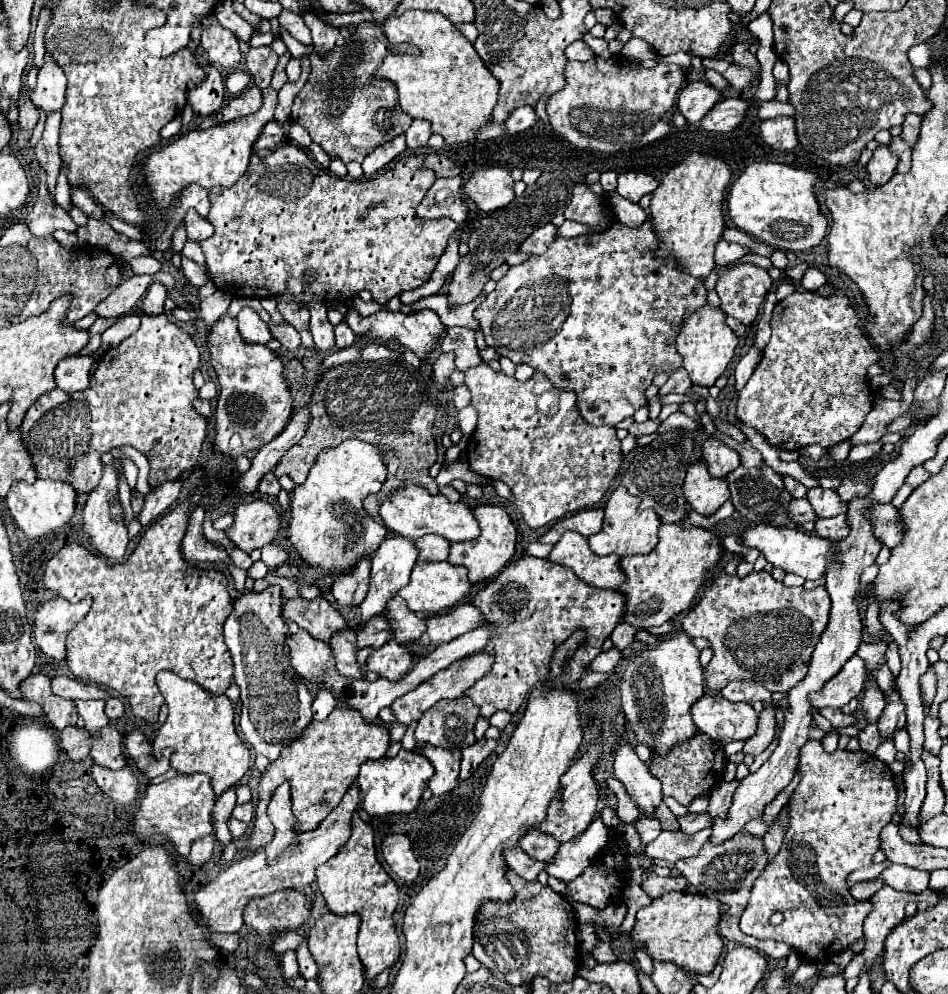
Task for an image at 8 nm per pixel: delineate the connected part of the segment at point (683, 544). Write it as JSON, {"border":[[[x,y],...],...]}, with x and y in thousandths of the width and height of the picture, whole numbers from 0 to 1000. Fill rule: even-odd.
{"border":[[[699,527],[695,531],[695,545],[687,557],[659,559],[653,563],[653,569],[661,577],[655,592],[651,592],[659,600],[659,618],[655,620],[655,626],[670,630],[674,634],[682,634],[685,630],[697,630],[704,624],[712,622],[714,618],[723,616],[733,604],[739,588],[744,586],[746,575],[756,569],[758,561],[761,561],[761,547],[752,535],[733,529],[720,529],[720,527]]]}

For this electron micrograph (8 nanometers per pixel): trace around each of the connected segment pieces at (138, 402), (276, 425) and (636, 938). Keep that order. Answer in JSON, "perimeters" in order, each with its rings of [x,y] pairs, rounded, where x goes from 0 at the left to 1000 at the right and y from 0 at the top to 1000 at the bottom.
{"perimeters":[[[[176,316],[168,318],[149,318],[149,330],[130,342],[126,348],[109,356],[102,366],[96,386],[88,392],[88,402],[92,406],[71,406],[71,396],[58,390],[45,396],[26,416],[22,427],[22,445],[28,449],[39,481],[73,485],[81,497],[94,497],[107,483],[109,465],[107,459],[119,451],[140,449],[157,461],[157,489],[170,489],[172,485],[187,483],[195,473],[208,467],[218,427],[201,410],[201,404],[208,400],[204,388],[204,374],[210,370],[210,352],[199,336],[189,332]]],[[[235,316],[225,326],[218,348],[231,384],[227,451],[244,461],[265,461],[275,449],[292,441],[307,421],[307,394],[299,380],[299,366],[280,346],[261,346],[250,332],[250,322],[242,316]]],[[[699,899],[672,918],[672,926],[666,936],[666,952],[668,956],[678,954],[687,966],[710,968],[725,980],[748,980],[763,958],[763,944],[756,936],[758,922],[761,907],[742,899]]]]}

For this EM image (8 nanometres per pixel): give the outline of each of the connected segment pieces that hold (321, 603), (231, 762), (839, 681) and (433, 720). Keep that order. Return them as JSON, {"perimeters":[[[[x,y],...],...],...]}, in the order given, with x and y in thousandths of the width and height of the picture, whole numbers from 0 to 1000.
{"perimeters":[[[[334,600],[330,604],[303,604],[299,608],[296,620],[301,622],[301,626],[309,624],[318,634],[341,646],[345,646],[351,636],[366,632],[366,626],[360,622],[360,618],[341,600]]],[[[176,674],[166,678],[166,692],[178,710],[178,720],[161,746],[161,761],[168,763],[172,753],[182,753],[178,765],[180,773],[189,779],[218,779],[225,797],[231,803],[239,793],[248,791],[263,773],[263,753],[246,730],[248,710],[239,700],[223,700],[210,688],[193,684]]],[[[902,658],[900,662],[896,662],[896,666],[885,674],[885,678],[881,678],[866,694],[866,698],[853,698],[853,706],[858,706],[858,712],[866,714],[870,710],[877,712],[889,712],[891,708],[896,708],[898,702],[902,702],[908,692],[910,692],[910,684],[912,684],[915,672],[912,666]]],[[[486,700],[480,704],[465,704],[453,712],[440,726],[440,748],[465,751],[472,755],[486,755],[501,746],[499,732],[505,714],[497,702]]]]}

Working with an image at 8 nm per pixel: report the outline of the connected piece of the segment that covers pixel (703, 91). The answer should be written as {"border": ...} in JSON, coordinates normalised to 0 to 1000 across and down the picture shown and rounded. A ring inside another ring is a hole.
{"border":[[[727,82],[714,99],[714,111],[727,125],[731,125],[737,123],[761,99],[763,95],[754,87],[746,82]]]}

